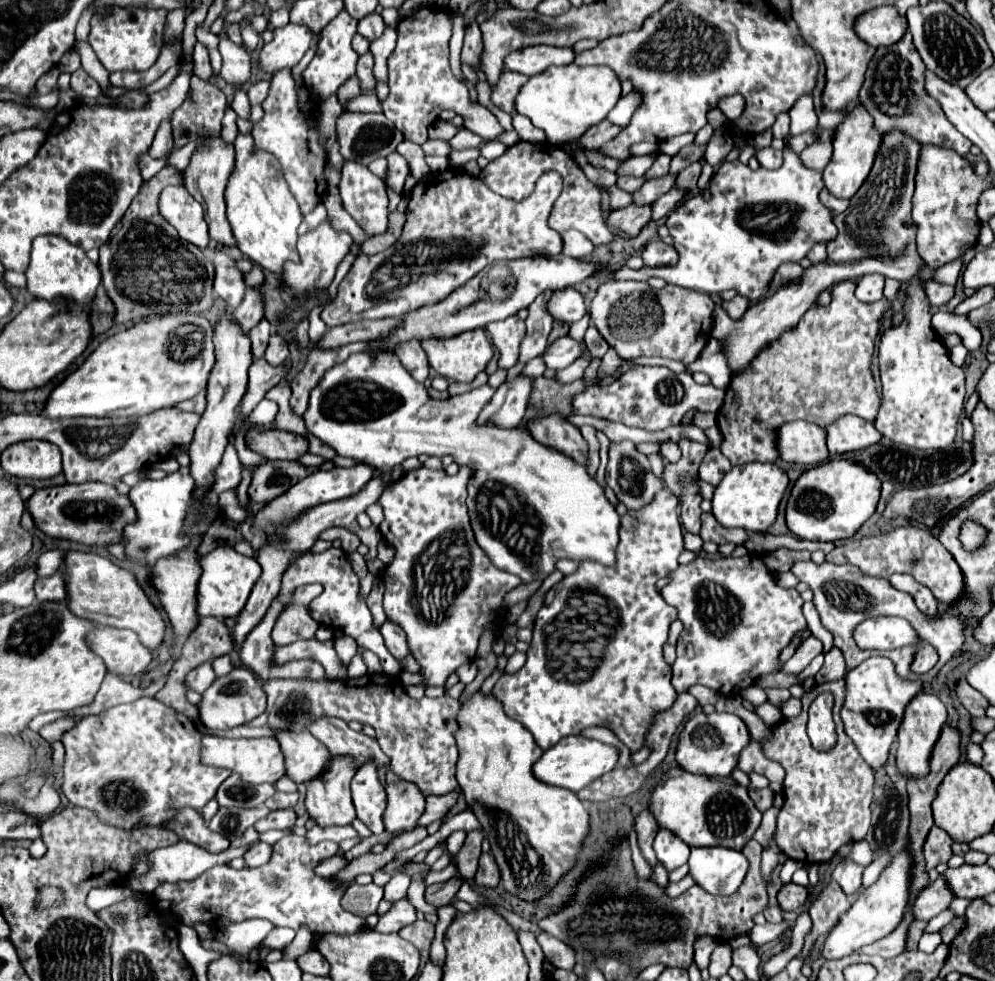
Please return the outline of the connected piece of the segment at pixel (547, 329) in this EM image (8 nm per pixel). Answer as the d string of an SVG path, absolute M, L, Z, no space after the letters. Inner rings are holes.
M541 294L541 298L537 298L537 302L533 302L529 306L529 316L525 320L527 336L521 344L519 364L527 364L531 358L539 356L547 348L547 340L553 330L553 318L547 312L549 298L551 298L551 294Z

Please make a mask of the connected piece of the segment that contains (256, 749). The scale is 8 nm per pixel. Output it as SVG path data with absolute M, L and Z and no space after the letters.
M203 736L203 750L201 760L205 764L215 764L221 768L229 768L231 772L237 772L243 782L249 784L275 784L285 774L285 756L277 744L275 738L219 738L219 736Z

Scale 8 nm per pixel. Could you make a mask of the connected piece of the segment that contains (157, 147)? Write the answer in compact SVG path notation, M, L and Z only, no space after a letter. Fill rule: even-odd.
M163 120L159 130L157 130L157 138L153 140L153 146L149 150L151 158L163 158L175 152L175 140L173 140L173 128L171 128L171 120Z

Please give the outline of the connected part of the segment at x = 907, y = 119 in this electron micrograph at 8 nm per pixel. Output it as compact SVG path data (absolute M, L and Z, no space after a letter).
M901 40L897 42L897 46L877 48L873 62L867 68L859 100L875 118L875 126L877 130L881 130L881 134L897 130L915 142L953 148L961 156L967 156L971 150L971 142L965 136L957 134L957 130L953 130L939 102L927 94L925 64L911 40Z

